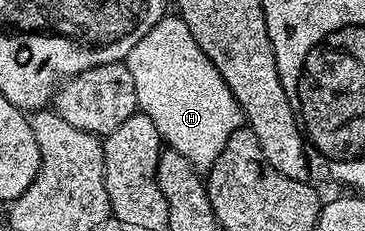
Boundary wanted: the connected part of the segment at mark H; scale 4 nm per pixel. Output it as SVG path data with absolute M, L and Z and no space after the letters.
M164 16L137 44L133 44L133 52L125 60L129 68L129 76L133 76L133 88L137 88L137 107L142 113L148 114L157 124L160 138L170 149L181 152L185 160L200 172L210 170L211 165L221 156L221 148L229 144L229 136L237 132L244 125L243 110L237 104L233 92L221 80L221 72L201 52L197 40L193 40L193 32L184 24L182 17Z

